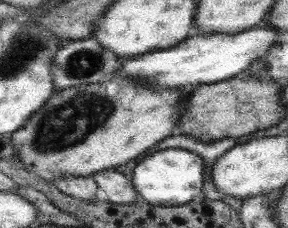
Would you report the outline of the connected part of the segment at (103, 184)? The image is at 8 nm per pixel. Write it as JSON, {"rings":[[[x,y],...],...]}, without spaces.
{"rings":[[[108,169],[95,172],[93,177],[98,189],[105,192],[107,201],[113,204],[129,204],[139,200],[127,173]]]}

